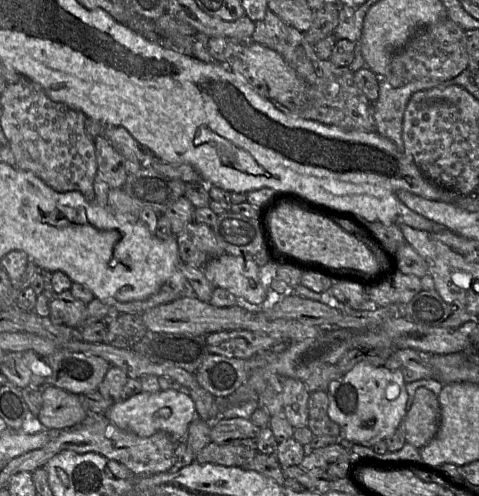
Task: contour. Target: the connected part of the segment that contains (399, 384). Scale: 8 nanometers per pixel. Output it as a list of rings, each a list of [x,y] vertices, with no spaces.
[[[359,362],[330,382],[327,389],[328,415],[338,424],[346,440],[371,448],[400,427],[408,400],[405,384],[400,370]]]

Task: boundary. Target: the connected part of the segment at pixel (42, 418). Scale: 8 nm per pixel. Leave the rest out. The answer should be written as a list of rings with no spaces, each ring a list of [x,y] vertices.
[[[51,385],[42,387],[41,392],[42,407],[36,418],[45,429],[64,431],[89,417],[80,395]]]

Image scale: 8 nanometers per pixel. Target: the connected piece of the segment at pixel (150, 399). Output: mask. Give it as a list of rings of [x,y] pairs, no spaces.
[[[160,390],[155,393],[141,392],[127,400],[118,400],[106,411],[104,416],[118,428],[140,437],[165,432],[177,443],[185,438],[188,427],[197,417],[197,413],[195,404],[187,391]]]

